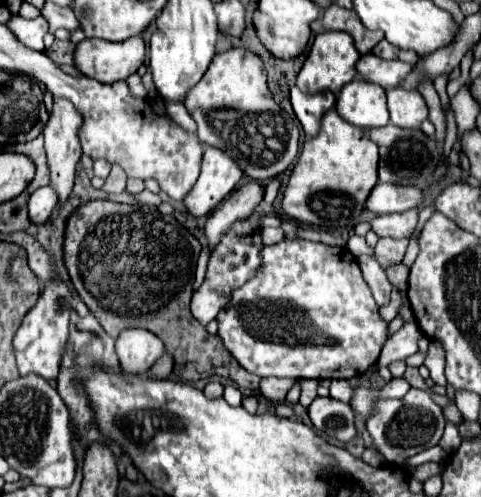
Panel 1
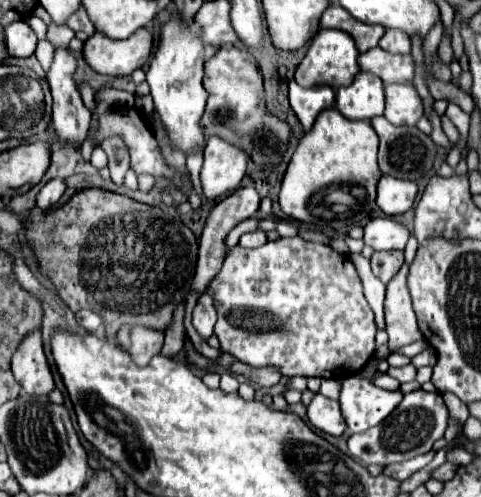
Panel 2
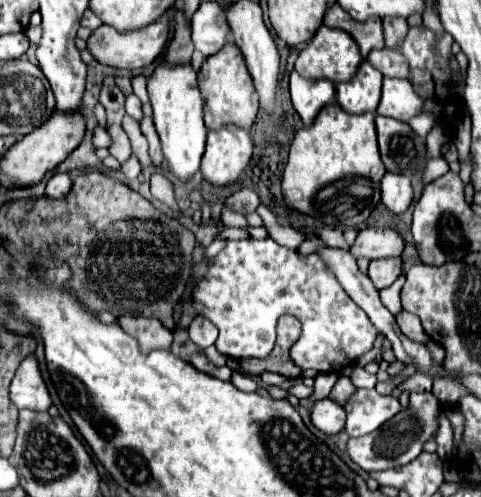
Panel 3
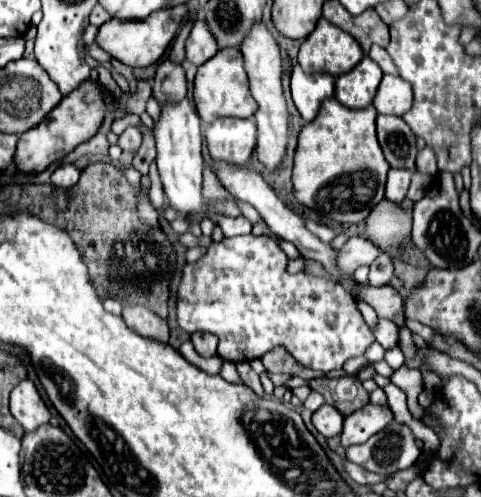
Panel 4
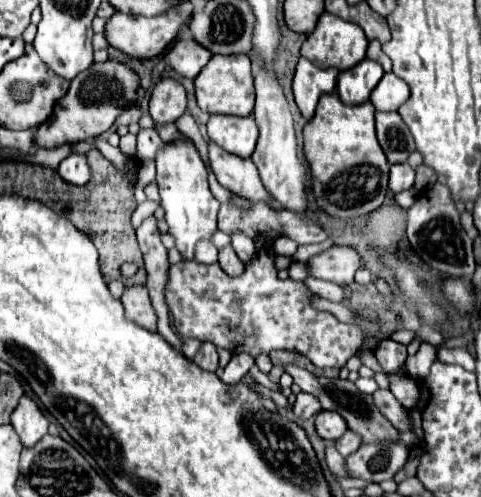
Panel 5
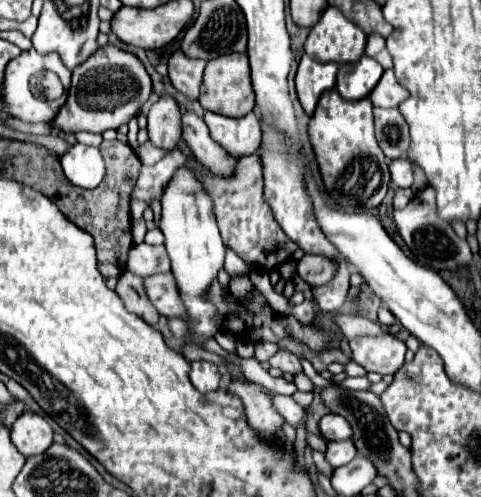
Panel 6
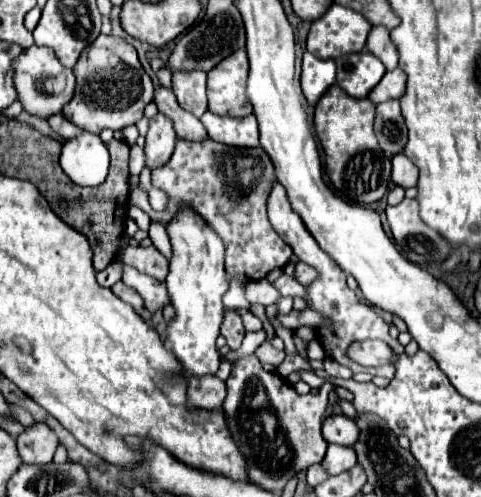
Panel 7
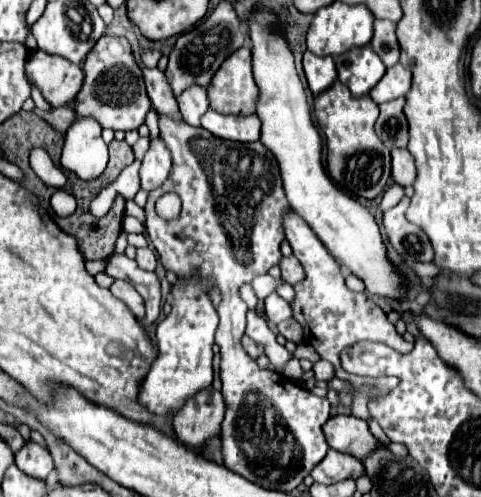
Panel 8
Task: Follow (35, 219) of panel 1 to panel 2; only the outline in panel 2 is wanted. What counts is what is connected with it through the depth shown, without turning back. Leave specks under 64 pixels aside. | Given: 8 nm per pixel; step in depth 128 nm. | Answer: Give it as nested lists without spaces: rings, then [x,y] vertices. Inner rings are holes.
[[[56,178],[56,180],[50,180],[50,182],[44,184],[42,190],[38,192],[38,196],[36,196],[36,208],[38,208],[38,210],[48,210],[50,206],[54,206],[54,204],[62,198],[64,190],[66,190],[64,180],[58,180],[58,178]]]

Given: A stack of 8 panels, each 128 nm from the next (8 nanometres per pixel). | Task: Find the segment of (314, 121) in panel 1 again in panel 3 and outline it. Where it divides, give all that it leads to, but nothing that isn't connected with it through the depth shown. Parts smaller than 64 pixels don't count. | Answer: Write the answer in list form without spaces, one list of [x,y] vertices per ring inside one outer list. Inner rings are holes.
[[[298,72],[290,74],[290,96],[304,126],[310,126],[316,114],[334,102],[336,90],[330,80],[306,80]]]

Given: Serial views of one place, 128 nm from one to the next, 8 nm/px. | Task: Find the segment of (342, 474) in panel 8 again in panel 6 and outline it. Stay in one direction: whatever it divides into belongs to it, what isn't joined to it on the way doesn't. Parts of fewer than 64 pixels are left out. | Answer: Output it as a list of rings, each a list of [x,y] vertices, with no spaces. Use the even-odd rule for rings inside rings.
[[[352,440],[328,442],[326,460],[330,462],[330,466],[332,466],[332,468],[338,468],[338,466],[348,464],[348,462],[350,462],[354,456],[356,456],[356,446],[352,444]]]

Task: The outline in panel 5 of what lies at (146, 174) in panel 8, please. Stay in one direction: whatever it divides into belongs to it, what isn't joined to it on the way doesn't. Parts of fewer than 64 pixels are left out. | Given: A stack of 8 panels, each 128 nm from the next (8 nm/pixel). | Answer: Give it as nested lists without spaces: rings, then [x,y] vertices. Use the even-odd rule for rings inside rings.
[[[162,78],[150,98],[150,116],[154,122],[176,122],[186,112],[186,90],[172,78]]]

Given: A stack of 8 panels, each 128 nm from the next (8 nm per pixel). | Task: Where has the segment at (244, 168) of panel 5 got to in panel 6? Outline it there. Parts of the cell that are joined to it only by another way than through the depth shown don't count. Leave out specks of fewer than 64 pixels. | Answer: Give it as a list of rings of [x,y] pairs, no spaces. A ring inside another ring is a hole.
[[[186,112],[182,116],[182,136],[192,148],[194,156],[206,164],[214,176],[232,176],[232,168],[236,168],[236,158],[232,158],[220,144],[210,138],[208,126],[194,112]]]

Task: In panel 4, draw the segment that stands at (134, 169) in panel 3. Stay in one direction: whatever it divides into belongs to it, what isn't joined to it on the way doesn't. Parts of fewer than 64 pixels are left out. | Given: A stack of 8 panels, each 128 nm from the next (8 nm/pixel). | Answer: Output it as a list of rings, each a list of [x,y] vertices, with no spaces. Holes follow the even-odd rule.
[[[128,126],[128,128],[118,136],[118,146],[120,146],[122,150],[132,152],[132,154],[138,152],[140,142],[142,142],[142,136],[140,136],[140,130],[138,130],[136,126]]]

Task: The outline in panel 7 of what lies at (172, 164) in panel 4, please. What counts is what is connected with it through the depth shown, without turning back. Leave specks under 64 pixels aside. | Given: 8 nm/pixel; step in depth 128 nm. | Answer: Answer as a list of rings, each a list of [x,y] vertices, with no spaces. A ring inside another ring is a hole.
[[[192,208],[176,212],[170,224],[166,224],[166,232],[172,244],[170,274],[166,278],[166,284],[172,306],[176,310],[174,320],[166,328],[172,352],[180,360],[188,378],[192,374],[216,374],[220,364],[216,338],[220,334],[220,324],[226,310],[222,296],[228,290],[224,270],[224,242],[220,240],[220,236],[216,236],[216,232],[212,232],[212,228],[208,228],[208,224],[204,224],[202,216],[196,216],[196,212],[192,212]]]

